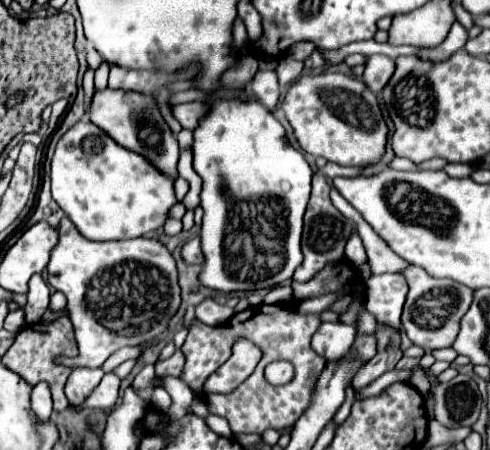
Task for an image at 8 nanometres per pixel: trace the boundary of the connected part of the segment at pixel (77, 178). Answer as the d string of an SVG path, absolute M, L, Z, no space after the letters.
M79 121L59 139L51 161L51 191L65 215L91 241L141 237L161 227L169 207L177 203L173 179L117 145L91 121Z

